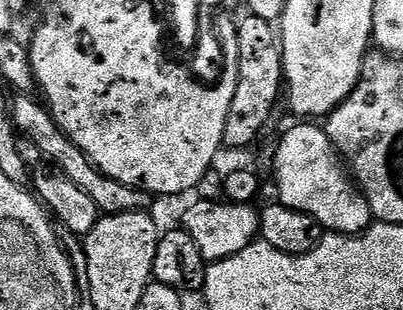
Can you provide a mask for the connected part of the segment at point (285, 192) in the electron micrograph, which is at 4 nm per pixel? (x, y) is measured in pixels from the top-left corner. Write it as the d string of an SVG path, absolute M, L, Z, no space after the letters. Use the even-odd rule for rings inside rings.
M301 123L282 137L275 149L275 181L279 184L281 204L313 215L324 230L354 235L370 229L373 224L367 196L357 187L345 168L344 158L322 126Z

